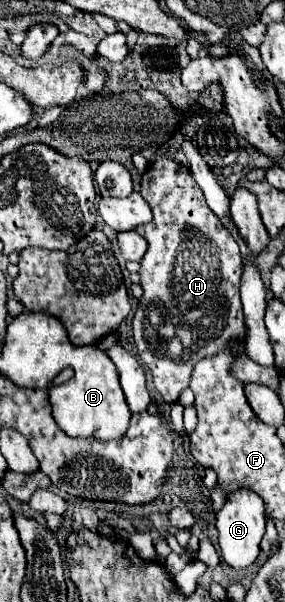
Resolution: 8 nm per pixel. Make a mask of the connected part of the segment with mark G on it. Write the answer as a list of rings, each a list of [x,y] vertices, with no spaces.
[[[234,490],[226,498],[226,504],[216,514],[216,528],[218,528],[218,544],[222,550],[222,558],[232,568],[246,568],[252,564],[260,552],[260,540],[264,536],[266,514],[262,506],[262,498],[254,494],[254,490]]]

